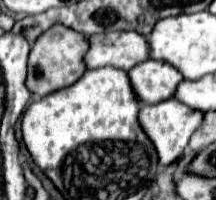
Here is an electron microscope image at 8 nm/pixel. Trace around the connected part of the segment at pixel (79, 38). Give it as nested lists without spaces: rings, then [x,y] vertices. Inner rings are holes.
[[[52,25],[44,35],[38,37],[38,41],[32,47],[32,53],[28,57],[28,89],[40,97],[46,97],[58,89],[64,89],[78,81],[80,75],[84,75],[84,53],[88,49],[88,37],[84,33],[78,33],[66,25]]]

